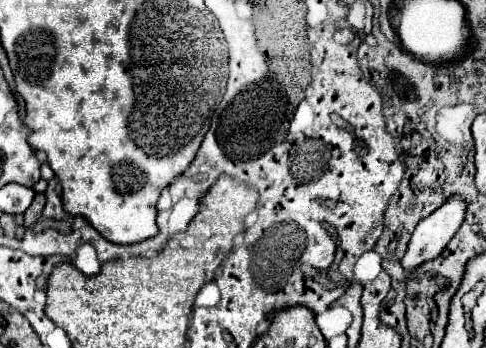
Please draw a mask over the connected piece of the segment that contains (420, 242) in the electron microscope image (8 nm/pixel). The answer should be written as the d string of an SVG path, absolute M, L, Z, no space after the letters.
M451 197L451 201L447 201L429 217L419 221L419 225L411 235L407 253L401 259L407 277L423 263L439 257L439 253L447 247L447 243L457 233L459 223L463 223L465 209L467 203L463 203L461 197Z

